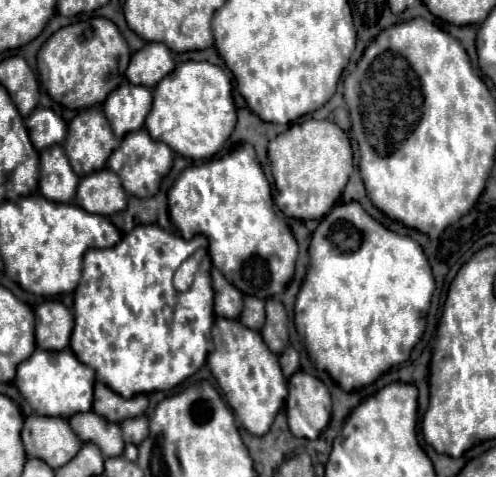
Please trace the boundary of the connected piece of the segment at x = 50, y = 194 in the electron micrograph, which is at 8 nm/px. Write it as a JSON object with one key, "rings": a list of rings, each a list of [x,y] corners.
{"rings":[[[59,144],[41,150],[39,188],[45,198],[51,198],[53,202],[71,202],[77,184],[79,176],[71,170],[71,164]]]}

